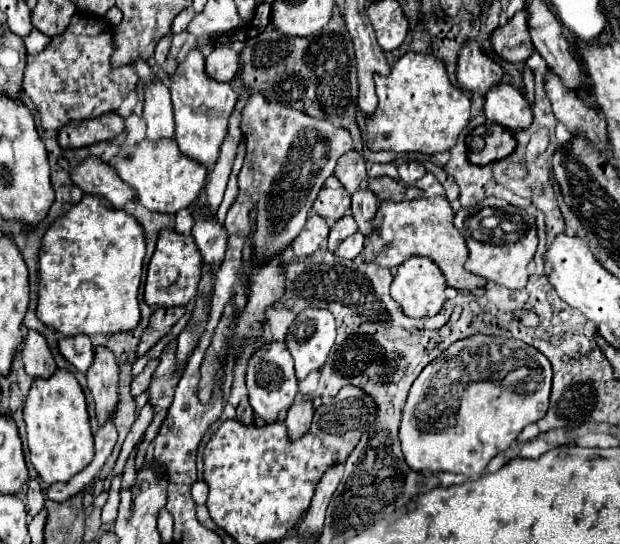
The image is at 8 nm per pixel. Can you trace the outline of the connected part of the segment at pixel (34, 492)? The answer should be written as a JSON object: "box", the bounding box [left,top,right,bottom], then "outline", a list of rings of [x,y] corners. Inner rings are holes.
{"box":[27,480,43,516],"outline":[[[29,480],[29,490],[27,490],[27,508],[31,516],[35,516],[43,508],[43,492],[37,480]]]}

